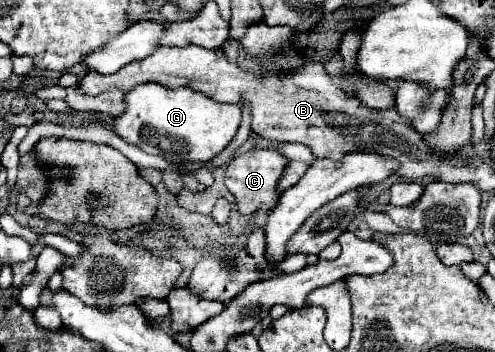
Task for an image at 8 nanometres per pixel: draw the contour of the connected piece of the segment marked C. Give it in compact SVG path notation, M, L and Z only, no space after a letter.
M252 150L238 156L234 164L226 170L226 186L238 200L238 212L246 216L258 210L272 210L280 200L280 192L276 190L276 186L284 176L286 168L288 160L276 150Z

